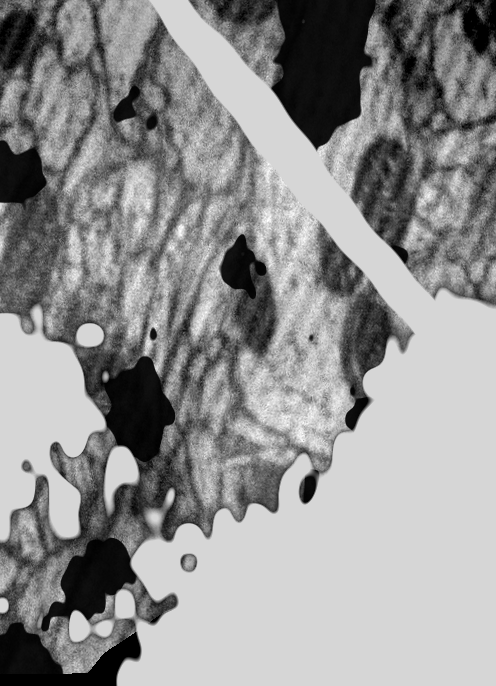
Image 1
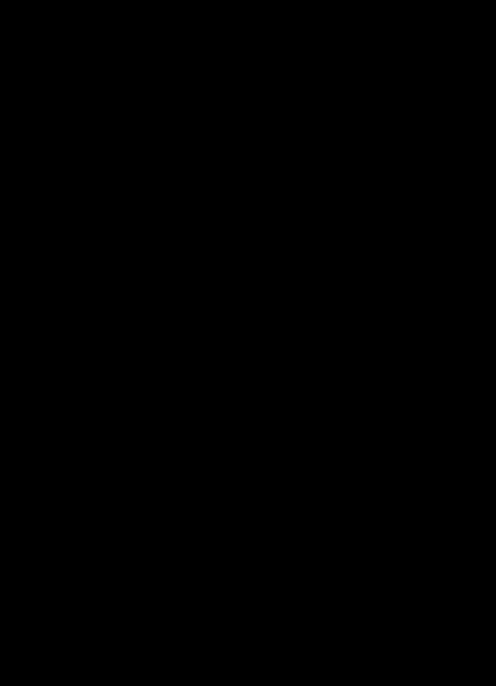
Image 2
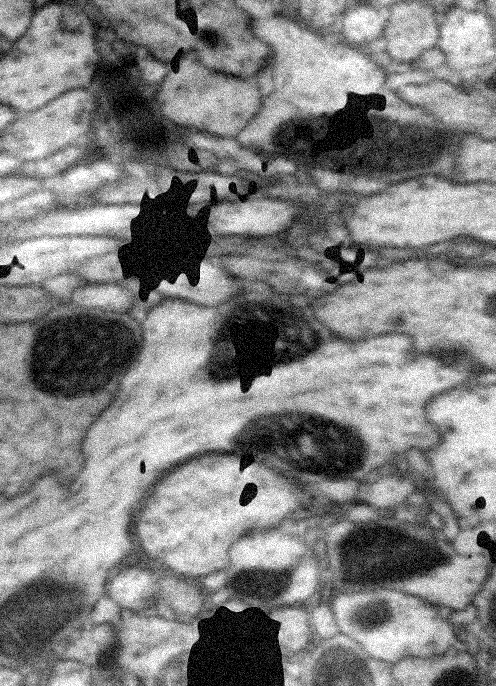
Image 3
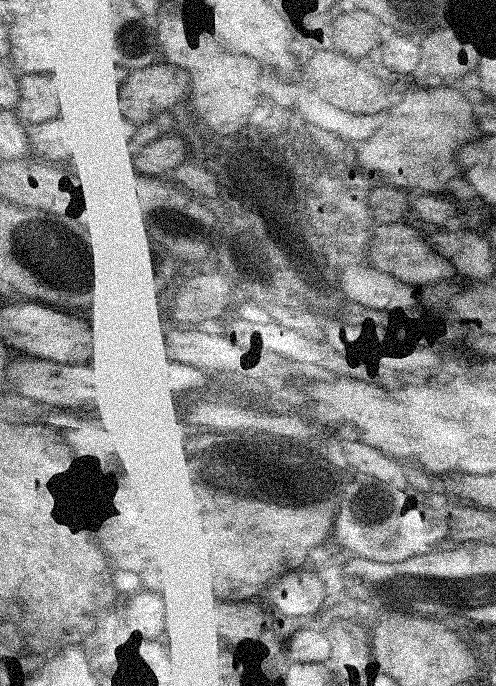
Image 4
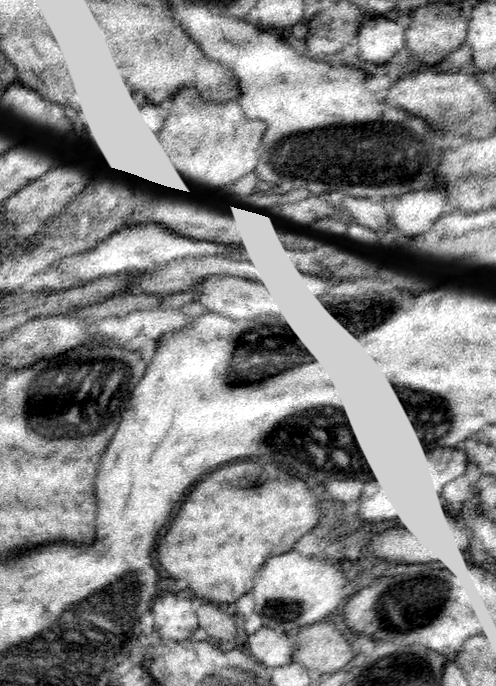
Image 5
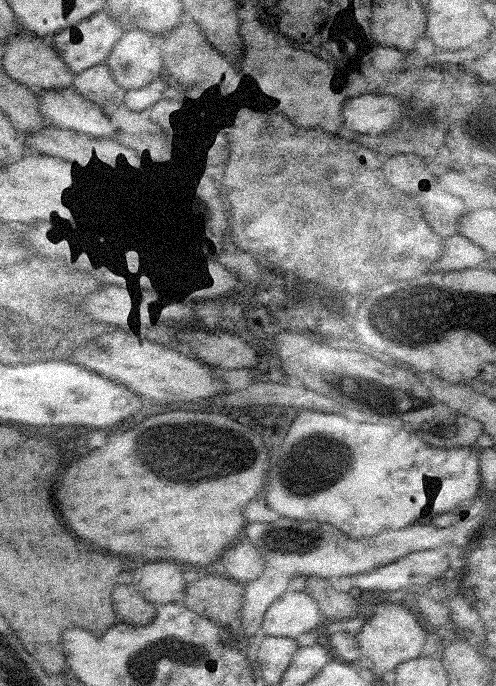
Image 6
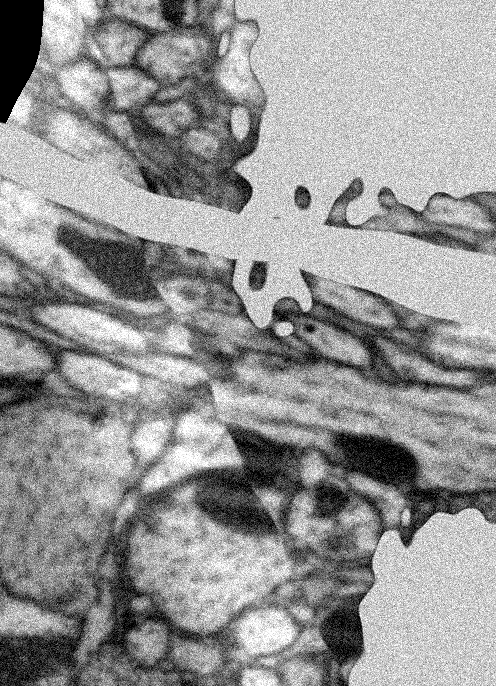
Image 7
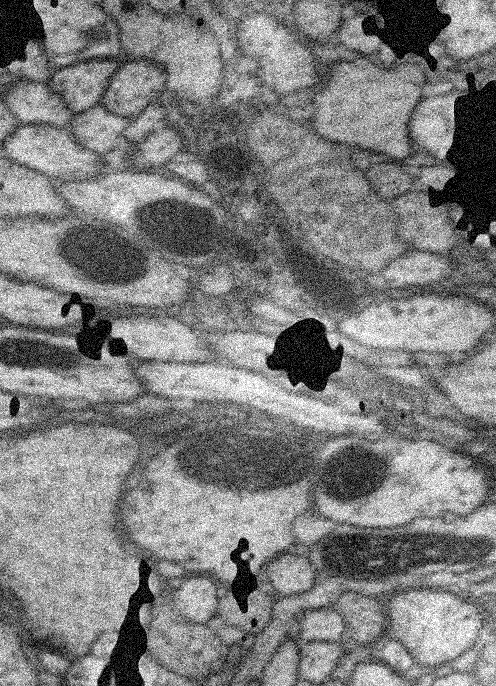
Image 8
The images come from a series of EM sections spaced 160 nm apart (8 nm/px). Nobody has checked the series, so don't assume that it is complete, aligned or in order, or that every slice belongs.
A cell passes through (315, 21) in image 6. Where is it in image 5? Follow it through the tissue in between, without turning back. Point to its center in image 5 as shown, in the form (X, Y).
(331, 30)

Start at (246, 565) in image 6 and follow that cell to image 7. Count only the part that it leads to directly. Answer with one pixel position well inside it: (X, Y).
(266, 630)

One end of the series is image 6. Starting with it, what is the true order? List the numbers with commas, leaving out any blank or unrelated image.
6, 8, 4, 7, 1, 5, 3

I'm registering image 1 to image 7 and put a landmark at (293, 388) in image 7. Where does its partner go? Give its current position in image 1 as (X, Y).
(297, 287)

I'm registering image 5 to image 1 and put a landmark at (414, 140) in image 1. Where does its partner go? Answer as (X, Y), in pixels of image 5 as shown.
(476, 448)

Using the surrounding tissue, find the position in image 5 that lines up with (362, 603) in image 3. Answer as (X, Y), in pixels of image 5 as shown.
(410, 590)

